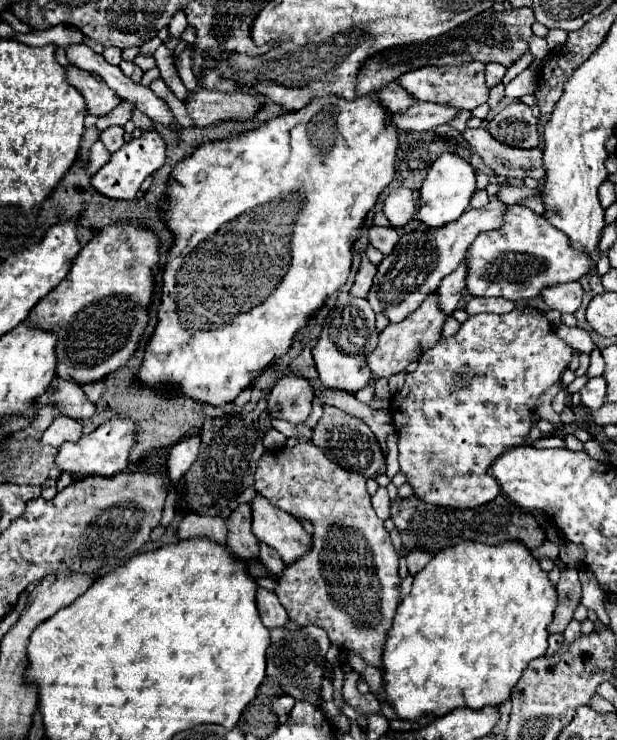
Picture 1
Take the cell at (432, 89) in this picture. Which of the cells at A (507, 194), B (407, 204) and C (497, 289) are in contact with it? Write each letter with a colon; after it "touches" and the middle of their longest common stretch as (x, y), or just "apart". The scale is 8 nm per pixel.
A: apart
B: apart
C: apart

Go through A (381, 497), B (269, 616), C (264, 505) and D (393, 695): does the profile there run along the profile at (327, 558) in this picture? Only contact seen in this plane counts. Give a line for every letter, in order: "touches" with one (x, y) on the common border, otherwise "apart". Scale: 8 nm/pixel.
A: touches (378, 516)
B: touches (282, 605)
C: touches (276, 506)
D: touches (386, 635)

